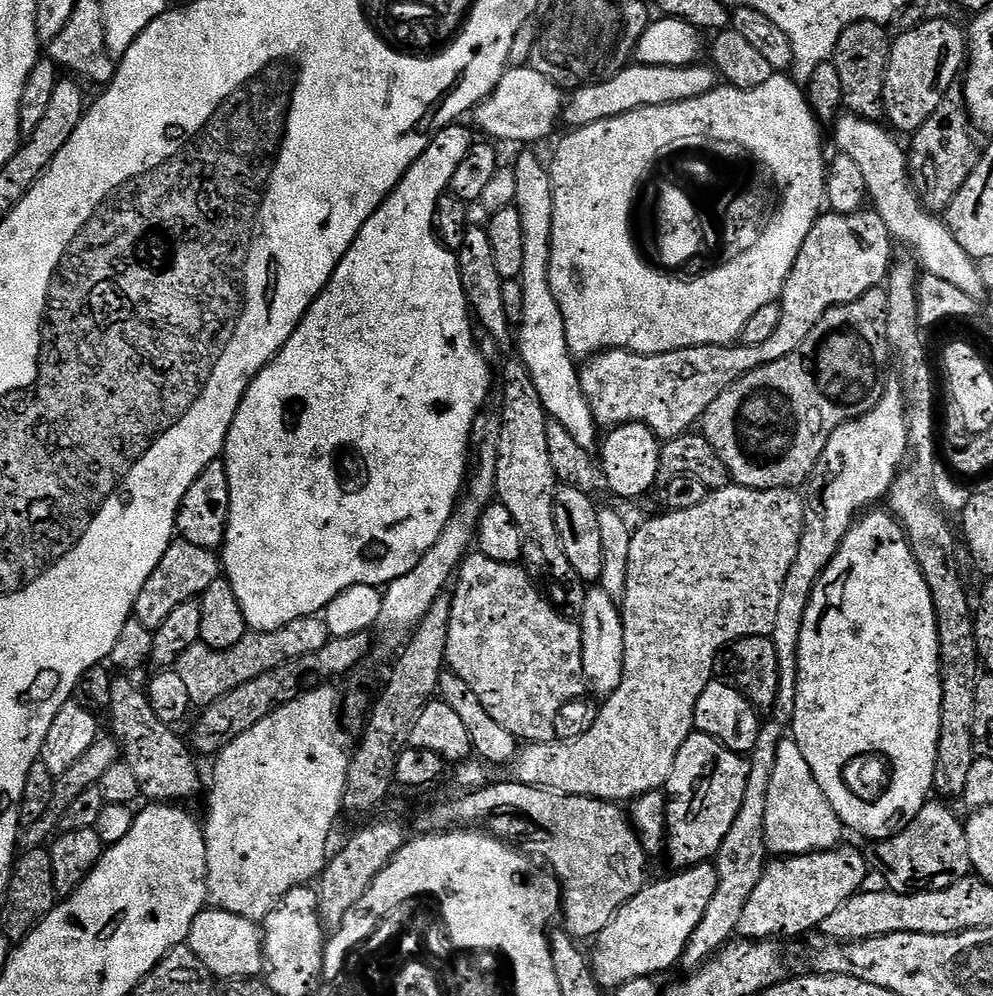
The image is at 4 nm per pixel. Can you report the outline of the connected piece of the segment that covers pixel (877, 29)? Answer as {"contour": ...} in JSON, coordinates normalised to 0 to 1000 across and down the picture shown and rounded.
{"contour":[[[866,20],[845,36],[841,48],[840,62],[846,80],[848,80],[850,103],[849,107],[857,114],[868,116],[873,120],[887,121],[890,113],[891,79],[894,77],[897,37],[889,25],[878,20]]]}

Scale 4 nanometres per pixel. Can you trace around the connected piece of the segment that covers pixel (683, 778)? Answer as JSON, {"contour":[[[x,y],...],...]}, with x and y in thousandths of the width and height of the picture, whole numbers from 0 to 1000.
{"contour":[[[720,745],[698,746],[697,759],[690,758],[687,769],[682,770],[673,782],[671,798],[673,801],[673,842],[671,859],[677,862],[677,871],[688,873],[701,867],[716,864],[721,854],[727,849],[727,841],[735,834],[735,828],[743,817],[743,809],[747,809],[747,797],[751,797],[751,781],[753,780],[753,764],[746,756],[736,755],[728,747]]]}

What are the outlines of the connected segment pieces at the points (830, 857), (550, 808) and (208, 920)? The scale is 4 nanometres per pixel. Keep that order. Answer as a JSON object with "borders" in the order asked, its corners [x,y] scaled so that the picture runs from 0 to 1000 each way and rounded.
{"borders":[[[[843,849],[835,853],[835,855],[813,855],[811,859],[792,859],[789,861],[781,861],[770,870],[767,882],[763,886],[763,890],[759,890],[759,898],[755,898],[755,906],[751,906],[751,914],[747,914],[747,922],[743,925],[741,931],[742,937],[751,944],[777,944],[778,942],[785,942],[781,940],[806,940],[809,936],[814,936],[825,933],[828,926],[832,926],[832,922],[836,922],[836,918],[840,918],[840,914],[844,914],[844,910],[848,910],[848,906],[852,906],[863,896],[871,891],[870,883],[876,877],[876,868],[872,862],[869,854],[865,855],[862,851],[850,851],[851,849]]],[[[540,791],[536,795],[536,827],[552,829],[554,835],[560,837],[560,867],[566,876],[565,884],[572,884],[566,893],[566,925],[567,931],[582,946],[595,945],[610,930],[614,930],[614,922],[622,918],[622,914],[638,898],[649,893],[653,880],[654,860],[650,859],[647,849],[636,831],[636,825],[631,814],[628,815],[623,806],[610,803],[599,803],[597,799],[571,799],[565,795],[556,795],[552,791]]],[[[213,910],[201,916],[195,924],[187,945],[210,977],[223,984],[255,983],[265,977],[265,939],[261,929],[242,919],[232,918]]]]}

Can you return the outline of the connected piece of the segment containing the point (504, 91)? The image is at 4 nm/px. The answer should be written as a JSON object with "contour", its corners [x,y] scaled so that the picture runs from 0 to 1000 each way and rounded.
{"contour":[[[535,66],[528,68],[513,67],[509,71],[508,76],[502,82],[499,89],[491,95],[477,109],[477,117],[479,116],[478,128],[488,133],[488,138],[494,139],[496,142],[513,141],[516,145],[528,145],[524,147],[536,147],[539,141],[548,141],[563,126],[566,120],[570,96],[566,94],[565,85],[559,84],[554,78],[550,78],[550,74],[542,74],[542,70],[538,70]]]}

